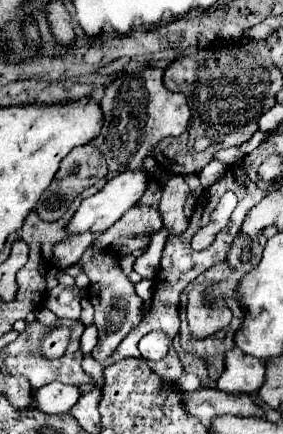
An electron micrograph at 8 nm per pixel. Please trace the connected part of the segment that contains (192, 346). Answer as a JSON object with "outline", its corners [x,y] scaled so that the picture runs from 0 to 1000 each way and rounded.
{"outline":[[[664,668],[643,673],[643,705],[636,705],[636,737],[643,737],[643,751],[636,751],[636,788],[643,788],[643,802],[657,811],[686,811],[700,816],[707,825],[728,825],[721,839],[735,848],[735,866],[742,876],[770,876],[777,862],[792,857],[792,829],[799,829],[799,811],[827,797],[827,783],[820,783],[820,765],[848,751],[848,737],[820,737],[820,747],[806,751],[806,765],[792,779],[770,779],[770,770],[749,770],[735,779],[686,779],[664,760],[664,737],[657,737],[657,700],[664,700]]]}

